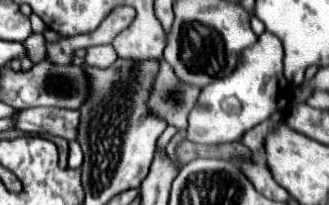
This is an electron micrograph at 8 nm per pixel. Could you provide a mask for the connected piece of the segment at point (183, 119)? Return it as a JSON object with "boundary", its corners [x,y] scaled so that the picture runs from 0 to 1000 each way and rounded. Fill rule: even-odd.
{"boundary":[[[480,288],[480,346],[468,366],[462,444],[444,493],[456,551],[511,610],[529,610],[535,629],[565,629],[571,561],[596,522],[602,463],[608,424],[547,395],[511,298]]]}

